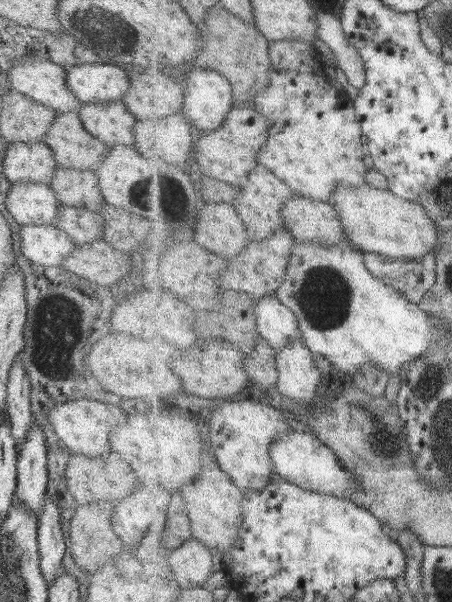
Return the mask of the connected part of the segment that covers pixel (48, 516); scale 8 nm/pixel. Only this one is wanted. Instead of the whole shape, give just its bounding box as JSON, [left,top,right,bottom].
[37,494,66,586]

